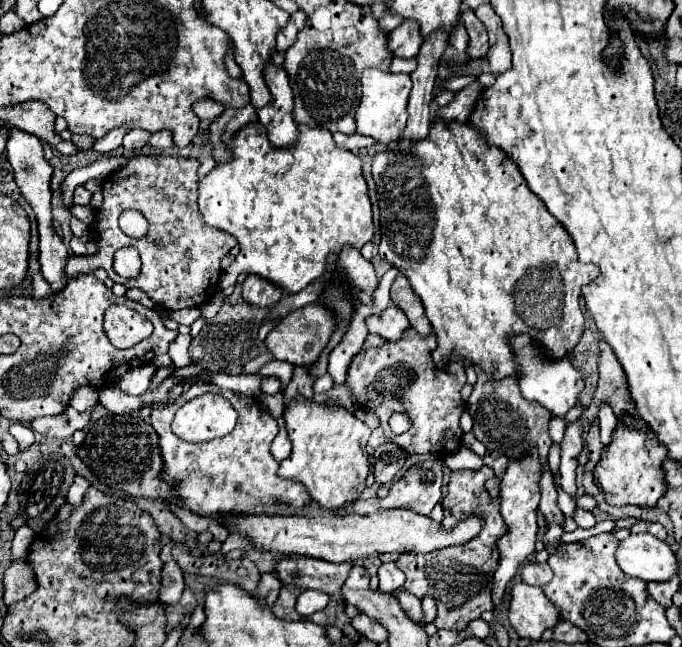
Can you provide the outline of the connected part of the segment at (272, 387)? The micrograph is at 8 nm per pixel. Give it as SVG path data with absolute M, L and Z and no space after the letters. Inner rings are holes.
M264 377L260 387L262 387L264 393L270 393L270 395L282 391L282 383L280 383L280 379L276 379L276 377Z

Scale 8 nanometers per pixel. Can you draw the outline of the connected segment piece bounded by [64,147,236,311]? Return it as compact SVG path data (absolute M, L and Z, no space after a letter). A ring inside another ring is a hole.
M144 147L140 151L134 151L128 157L128 165L124 169L120 169L120 173L112 173L112 177L102 181L102 195L104 195L104 203L96 213L96 229L98 229L98 247L100 253L94 257L76 257L70 255L68 263L64 267L64 275L66 281L72 281L72 277L82 275L82 273L94 273L98 267L106 269L108 277L114 283L122 283L126 287L138 287L142 289L154 303L164 305L168 311L176 311L176 309L184 309L184 307L198 307L202 303L206 303L210 297L216 295L218 291L218 279L220 279L220 261L224 255L230 253L230 249L236 245L236 239L220 229L214 229L210 225L204 223L200 211L198 211L198 171L200 163L196 159L186 159L182 155L172 155L172 153L164 153L160 149L150 149ZM124 209L136 209L140 211L148 223L148 235L144 239L130 239L128 235L124 235L118 227L118 217ZM122 245L134 245L140 251L140 259L142 259L142 273L136 279L122 279L120 275L116 275L116 271L112 269L112 259L114 253L122 247Z

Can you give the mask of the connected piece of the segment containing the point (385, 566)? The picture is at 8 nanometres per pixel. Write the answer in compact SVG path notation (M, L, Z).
M382 563L378 569L378 577L380 577L380 589L388 593L404 585L404 573L394 563Z

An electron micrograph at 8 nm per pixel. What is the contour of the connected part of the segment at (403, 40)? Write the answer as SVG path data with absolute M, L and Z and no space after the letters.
M412 19L402 21L402 25L398 25L388 35L388 47L396 57L416 57L422 43L424 37L420 33L420 25Z

